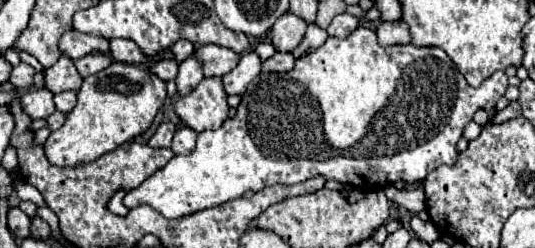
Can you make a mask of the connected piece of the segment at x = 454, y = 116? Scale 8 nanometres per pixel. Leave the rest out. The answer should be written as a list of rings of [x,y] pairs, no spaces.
[[[357,27],[347,39],[329,37],[317,51],[297,59],[293,71],[255,77],[241,97],[233,119],[227,119],[215,131],[203,131],[191,155],[175,155],[137,189],[127,191],[123,205],[127,209],[151,205],[163,217],[177,219],[239,199],[247,189],[261,191],[275,183],[295,185],[317,175],[337,179],[365,193],[383,189],[399,179],[405,183],[423,181],[437,167],[457,161],[455,145],[463,127],[477,109],[485,109],[493,117],[495,103],[505,95],[507,87],[505,71],[495,71],[473,89],[443,49],[415,47],[413,43],[381,47],[373,29]]]

